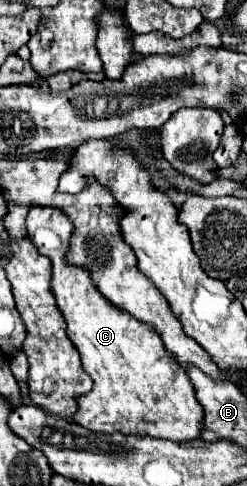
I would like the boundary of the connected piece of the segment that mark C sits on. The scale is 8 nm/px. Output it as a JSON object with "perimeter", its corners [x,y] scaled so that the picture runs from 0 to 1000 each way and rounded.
{"perimeter":[[[117,430],[117,492],[215,541],[215,607],[271,660],[279,698],[328,726],[336,759],[377,780],[377,800],[320,817],[320,846],[296,866],[377,891],[611,895],[684,907],[814,903],[822,846],[789,821],[765,772],[700,743],[619,673],[547,660],[506,640],[474,640],[409,611],[344,553],[263,545],[287,475],[287,455],[239,430]]]}

